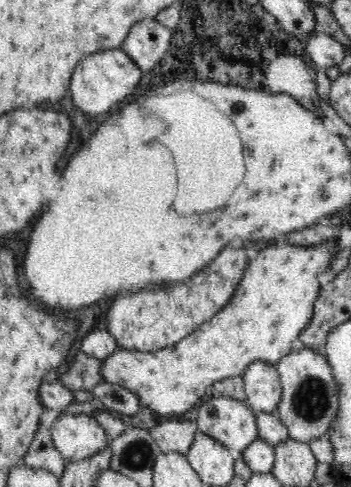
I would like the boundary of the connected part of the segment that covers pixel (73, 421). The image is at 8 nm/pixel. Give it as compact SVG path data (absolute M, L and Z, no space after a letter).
M48 409L44 412L40 423L49 428L48 430L52 435L53 446L62 454L62 457L64 457L67 462L77 462L91 458L110 446L104 428L102 428L93 417L77 411L56 413Z

